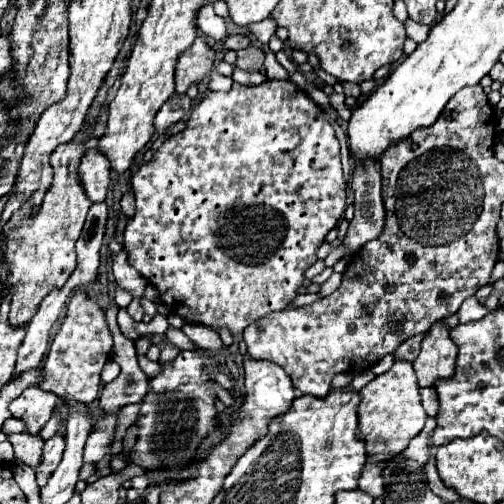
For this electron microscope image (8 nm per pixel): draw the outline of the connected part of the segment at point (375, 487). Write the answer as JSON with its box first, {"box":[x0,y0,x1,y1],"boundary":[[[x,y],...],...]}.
{"box":[358,464,384,498],"boundary":[[[366,464],[360,472],[360,480],[358,486],[368,492],[370,496],[378,498],[384,494],[384,478],[382,478],[382,470],[384,464]]]}

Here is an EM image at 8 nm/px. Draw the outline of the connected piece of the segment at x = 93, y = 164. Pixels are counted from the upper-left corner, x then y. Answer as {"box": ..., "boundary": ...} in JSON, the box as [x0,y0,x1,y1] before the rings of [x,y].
{"box":[78,148,110,202],"boundary":[[[96,148],[86,150],[78,168],[82,188],[90,202],[102,202],[110,188],[110,164]]]}

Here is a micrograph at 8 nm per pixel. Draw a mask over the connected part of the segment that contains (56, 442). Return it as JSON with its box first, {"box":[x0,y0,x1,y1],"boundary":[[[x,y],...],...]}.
{"box":[36,436,66,488],"boundary":[[[54,436],[54,438],[46,440],[44,450],[42,450],[42,464],[36,470],[36,482],[38,482],[40,488],[54,474],[54,468],[58,466],[58,460],[62,460],[62,452],[64,452],[62,444],[66,444],[66,440],[62,440],[62,436]]]}

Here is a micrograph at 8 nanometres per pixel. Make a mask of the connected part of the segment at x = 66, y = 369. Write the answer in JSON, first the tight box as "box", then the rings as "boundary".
{"box":[38,292,112,404],"boundary":[[[74,292],[74,296],[68,302],[64,324],[60,326],[58,334],[54,336],[54,340],[50,344],[50,352],[48,352],[48,356],[44,360],[44,366],[42,366],[42,382],[38,386],[46,392],[54,392],[62,400],[78,400],[82,404],[92,404],[98,398],[100,370],[108,362],[110,352],[112,352],[112,332],[108,328],[102,306],[98,306],[96,300],[92,300],[86,292]]]}

